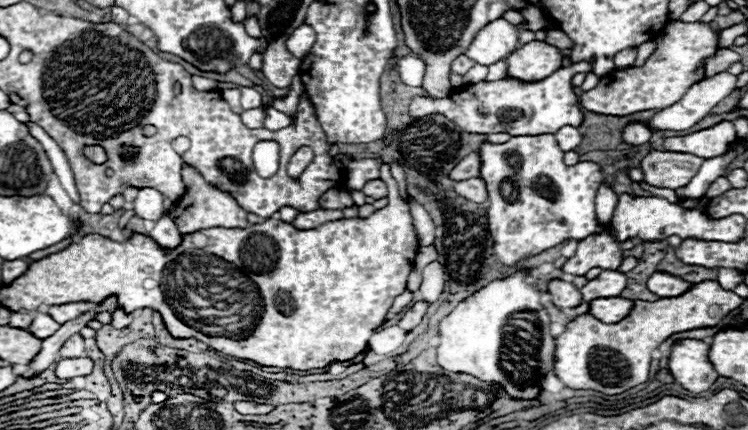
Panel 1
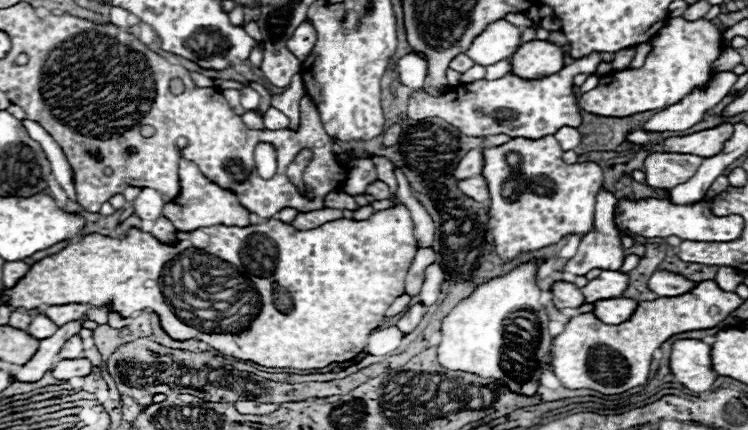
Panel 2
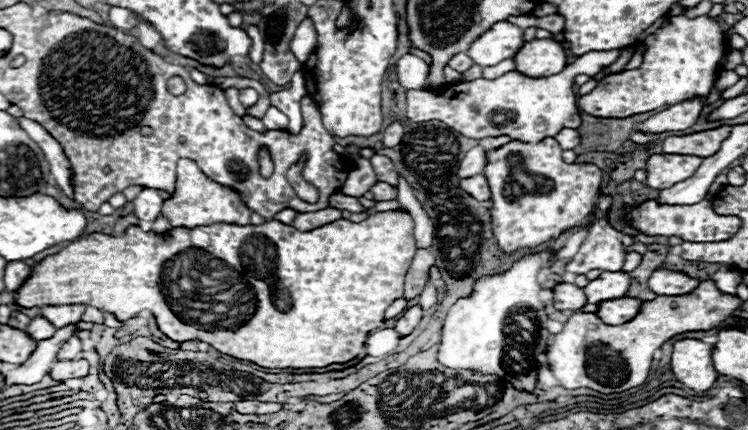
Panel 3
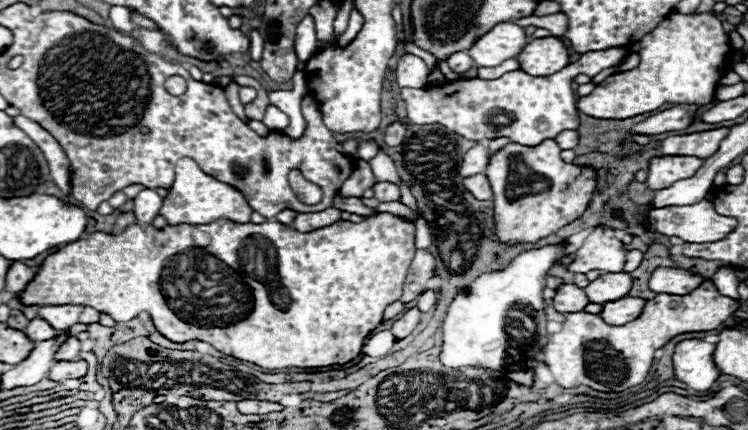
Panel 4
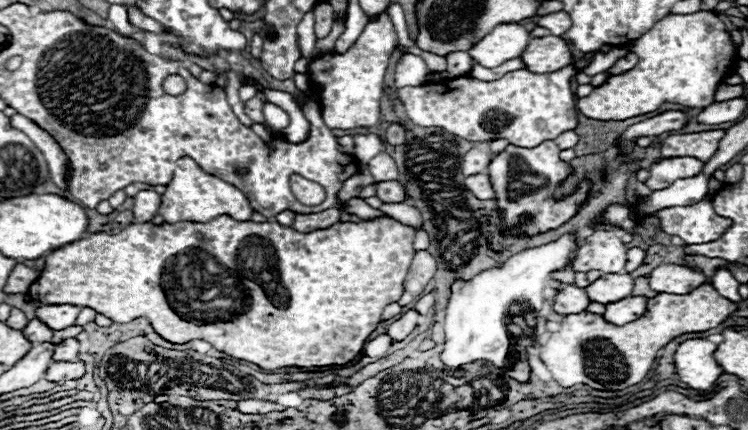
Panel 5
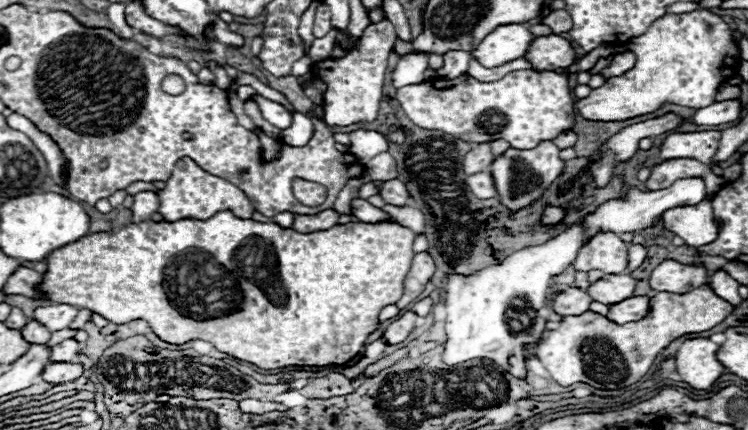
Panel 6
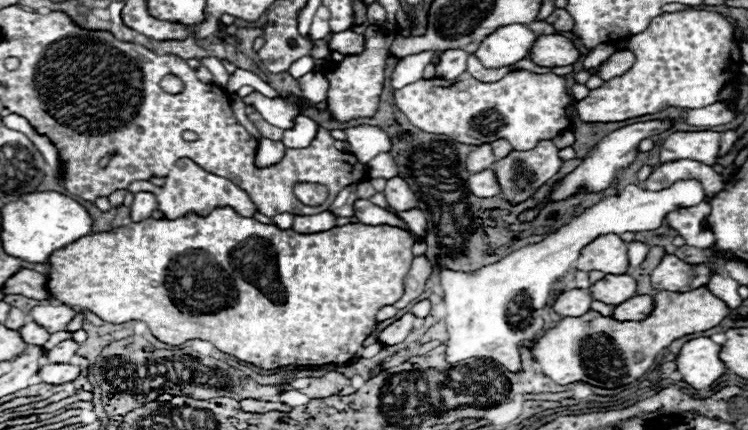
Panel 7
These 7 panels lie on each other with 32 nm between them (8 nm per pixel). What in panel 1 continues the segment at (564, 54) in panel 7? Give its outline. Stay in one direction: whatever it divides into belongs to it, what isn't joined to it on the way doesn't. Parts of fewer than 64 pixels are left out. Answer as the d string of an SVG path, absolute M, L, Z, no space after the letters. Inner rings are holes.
M532 40L508 56L506 64L508 76L524 82L536 82L562 68L562 52L556 46Z

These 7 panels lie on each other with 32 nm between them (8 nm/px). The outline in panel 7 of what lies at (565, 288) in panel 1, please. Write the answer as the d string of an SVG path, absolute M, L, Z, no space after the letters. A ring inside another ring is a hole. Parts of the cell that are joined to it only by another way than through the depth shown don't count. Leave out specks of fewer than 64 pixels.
M574 288L574 290L562 292L552 304L552 308L560 316L584 316L590 310L590 302L592 302L592 296L588 292Z

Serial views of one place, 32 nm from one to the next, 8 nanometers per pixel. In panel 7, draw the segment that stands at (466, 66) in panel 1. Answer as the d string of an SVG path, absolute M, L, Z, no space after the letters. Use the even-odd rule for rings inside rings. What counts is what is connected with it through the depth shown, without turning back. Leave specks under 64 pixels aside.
M444 50L444 52L438 52L438 58L440 58L440 62L436 66L436 78L452 80L466 70L466 60L468 60L466 52Z

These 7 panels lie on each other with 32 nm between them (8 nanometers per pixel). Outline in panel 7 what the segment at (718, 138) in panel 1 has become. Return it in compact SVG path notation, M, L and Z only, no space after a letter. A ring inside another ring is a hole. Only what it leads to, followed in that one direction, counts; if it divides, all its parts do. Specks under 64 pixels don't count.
M674 132L666 138L660 152L660 164L672 160L696 160L712 166L720 150L720 134L704 132Z

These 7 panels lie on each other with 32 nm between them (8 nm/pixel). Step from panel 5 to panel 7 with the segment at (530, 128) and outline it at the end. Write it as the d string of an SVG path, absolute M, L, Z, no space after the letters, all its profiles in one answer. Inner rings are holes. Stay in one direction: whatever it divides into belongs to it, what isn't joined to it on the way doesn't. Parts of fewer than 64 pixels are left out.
M514 70L514 72L508 72L498 82L480 82L472 78L468 72L462 72L454 80L421 79L396 90L394 102L400 108L400 112L408 118L408 122L420 128L422 132L444 134L454 142L462 142L470 146L490 144L498 138L504 138L512 144L514 150L530 150L538 144L538 140L552 140L554 136L562 134L566 128L572 126L572 120L574 120L574 100L568 94L566 80L550 72L534 74L528 70Z

